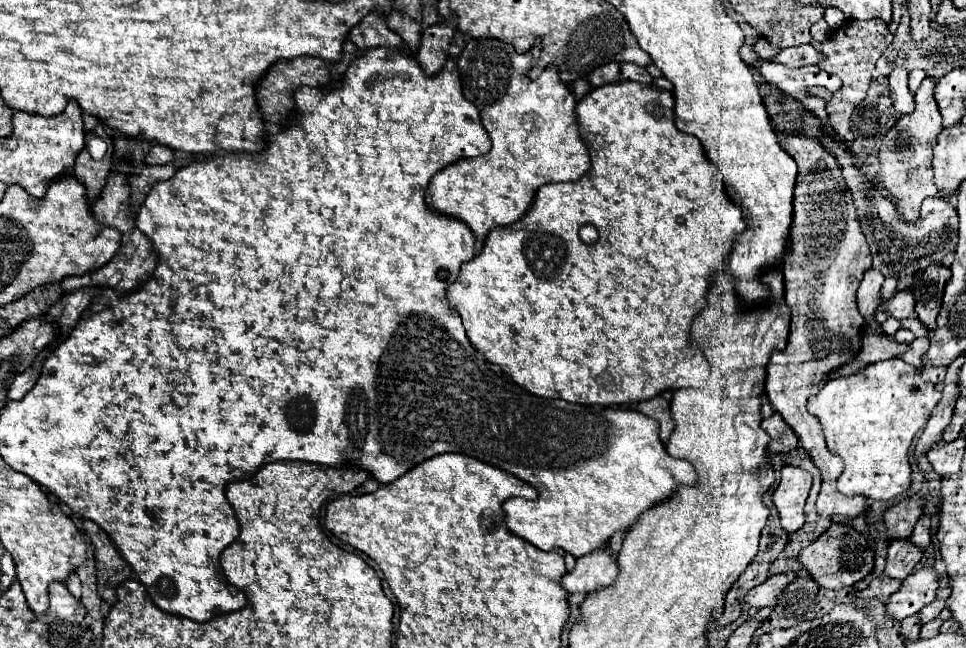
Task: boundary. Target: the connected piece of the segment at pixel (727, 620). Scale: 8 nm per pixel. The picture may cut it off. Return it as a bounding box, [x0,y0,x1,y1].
[713,586,741,626]

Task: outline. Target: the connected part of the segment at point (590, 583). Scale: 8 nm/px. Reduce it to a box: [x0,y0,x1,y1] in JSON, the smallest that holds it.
[559,548,617,594]

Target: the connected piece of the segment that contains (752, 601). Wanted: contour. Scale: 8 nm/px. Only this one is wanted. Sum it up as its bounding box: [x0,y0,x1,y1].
[745,572,797,608]

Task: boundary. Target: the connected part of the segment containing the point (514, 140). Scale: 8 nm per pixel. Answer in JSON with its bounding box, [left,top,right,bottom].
[425,38,589,240]

